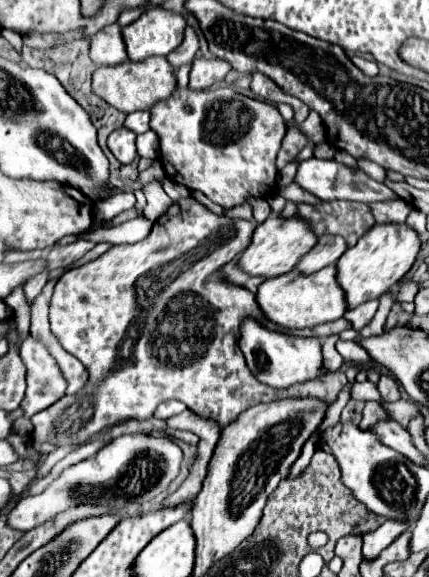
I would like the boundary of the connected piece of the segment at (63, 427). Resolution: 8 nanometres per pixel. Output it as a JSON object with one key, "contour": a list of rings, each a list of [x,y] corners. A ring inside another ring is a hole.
{"contour":[[[182,198],[182,200],[176,200],[172,202],[172,206],[154,222],[152,226],[152,232],[136,242],[136,244],[116,244],[112,246],[106,254],[102,254],[100,258],[80,266],[80,268],[74,268],[70,272],[66,272],[56,288],[54,288],[54,296],[50,300],[50,330],[52,334],[58,338],[58,342],[62,344],[62,348],[66,352],[70,352],[74,358],[78,358],[84,368],[88,370],[88,386],[86,386],[86,392],[78,394],[78,396],[62,396],[56,404],[40,410],[38,414],[32,416],[32,424],[34,424],[34,436],[42,442],[42,440],[54,440],[56,446],[78,446],[78,444],[84,444],[86,440],[90,440],[94,434],[98,434],[100,430],[108,428],[108,426],[114,426],[122,420],[132,420],[132,418],[152,418],[156,406],[160,402],[166,402],[166,400],[180,400],[184,402],[194,414],[198,416],[204,416],[204,418],[212,418],[220,424],[220,428],[224,428],[226,424],[230,424],[232,420],[238,418],[240,412],[244,412],[246,408],[254,406],[254,404],[260,404],[260,402],[272,402],[272,400],[282,400],[282,398],[292,398],[292,396],[316,396],[320,400],[326,400],[328,404],[332,404],[340,392],[342,386],[346,386],[346,376],[322,376],[322,378],[316,378],[316,380],[310,380],[310,382],[304,382],[304,384],[296,384],[296,386],[290,386],[290,388],[272,388],[272,386],[266,386],[262,382],[258,382],[252,372],[248,370],[246,366],[246,360],[242,356],[242,350],[238,348],[238,326],[244,318],[254,318],[258,320],[260,324],[266,322],[266,316],[262,316],[262,310],[258,308],[258,302],[256,302],[256,294],[242,288],[242,286],[236,286],[236,284],[230,284],[228,280],[224,280],[222,276],[222,266],[230,260],[234,260],[236,256],[240,256],[244,252],[244,248],[250,244],[252,240],[252,234],[254,234],[254,222],[250,220],[240,220],[240,218],[228,218],[226,214],[222,216],[216,216],[212,214],[206,206],[202,206],[200,202],[192,200],[192,198]],[[152,354],[184,354],[184,364],[178,364],[174,362],[174,356],[168,358],[166,364],[160,364],[160,360]]]}

